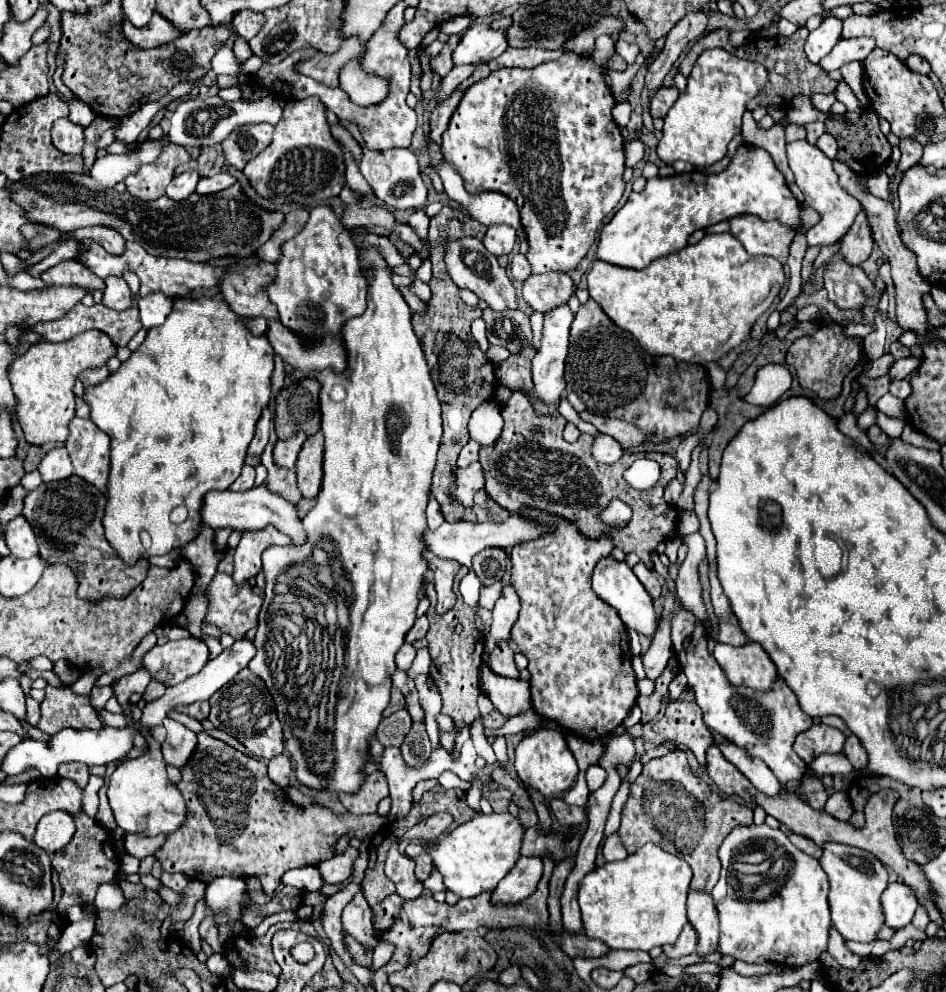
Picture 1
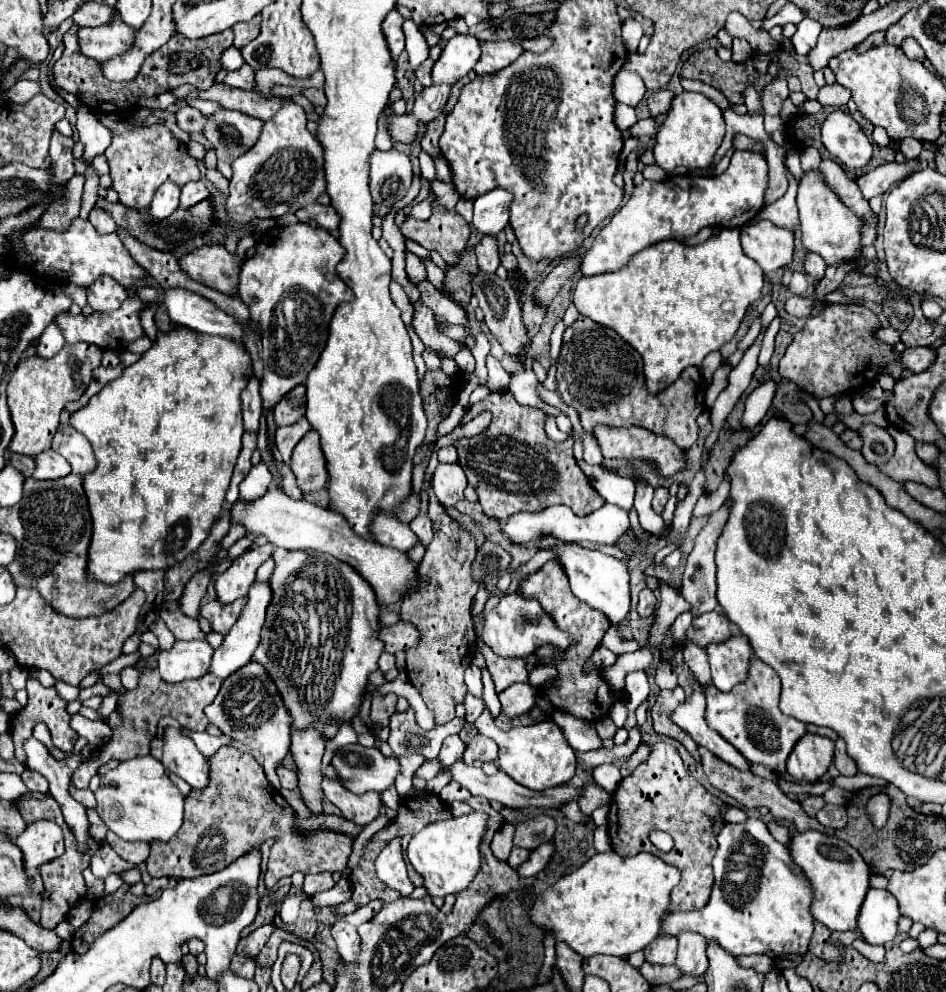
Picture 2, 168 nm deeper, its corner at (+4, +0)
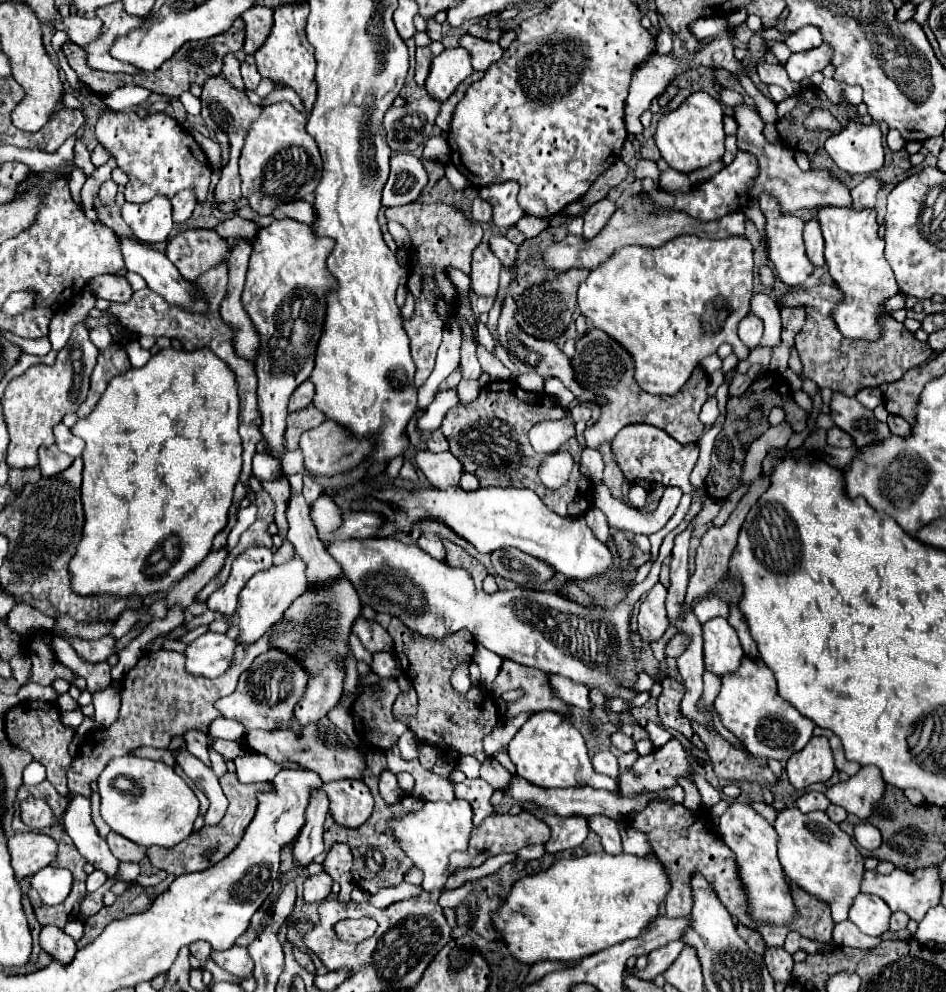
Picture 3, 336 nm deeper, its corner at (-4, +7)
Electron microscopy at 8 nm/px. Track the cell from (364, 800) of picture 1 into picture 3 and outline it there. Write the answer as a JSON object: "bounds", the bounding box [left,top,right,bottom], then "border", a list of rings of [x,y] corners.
{"bounds":[321,781,375,827],"border":[[[329,781],[321,787],[331,801],[331,813],[339,825],[359,827],[373,813],[375,799],[363,781]]]}

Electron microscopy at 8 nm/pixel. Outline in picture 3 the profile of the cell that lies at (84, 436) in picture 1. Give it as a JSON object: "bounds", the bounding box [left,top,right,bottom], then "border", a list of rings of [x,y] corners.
{"bounds":[53,423,85,459],"border":[[[59,423],[57,427],[53,427],[53,433],[55,433],[55,439],[57,439],[55,443],[57,443],[57,447],[59,447],[63,453],[71,455],[73,459],[83,455],[85,441],[81,441],[79,437],[75,437],[75,435],[69,431],[69,427],[65,427],[63,423]]]}

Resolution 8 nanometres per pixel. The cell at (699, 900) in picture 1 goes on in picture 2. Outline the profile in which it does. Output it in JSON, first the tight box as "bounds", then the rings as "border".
{"bounds":[675,932,707,976],"border":[[[683,932],[679,936],[679,950],[675,966],[683,976],[701,976],[707,970],[707,956],[705,956],[707,940],[695,932]]]}

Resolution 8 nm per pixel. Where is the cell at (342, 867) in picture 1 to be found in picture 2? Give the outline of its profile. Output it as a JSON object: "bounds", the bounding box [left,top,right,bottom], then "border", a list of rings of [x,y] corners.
{"bounds":[303,872,335,898],"border":[[[321,872],[321,874],[311,874],[311,876],[305,876],[305,884],[303,884],[303,894],[307,898],[315,896],[317,892],[325,892],[325,890],[331,890],[335,886],[335,880],[333,880],[333,874],[329,872]]]}

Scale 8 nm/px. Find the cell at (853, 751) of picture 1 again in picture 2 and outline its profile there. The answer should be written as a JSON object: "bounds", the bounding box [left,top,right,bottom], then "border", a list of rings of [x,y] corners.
{"bounds":[833,738,857,776],"border":[[[841,738],[835,740],[835,760],[833,760],[833,764],[837,766],[837,770],[839,770],[843,776],[853,776],[853,774],[857,774],[857,766],[855,766],[855,762],[847,756],[847,752],[845,752],[845,742],[843,742]]]}

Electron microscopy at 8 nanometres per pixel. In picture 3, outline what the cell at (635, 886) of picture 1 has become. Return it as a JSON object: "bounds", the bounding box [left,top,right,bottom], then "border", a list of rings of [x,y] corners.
{"bounds":[493,851,671,963],"border":[[[601,851],[585,857],[557,861],[547,871],[517,881],[503,907],[493,915],[493,923],[501,933],[503,941],[509,945],[511,953],[523,963],[535,963],[545,959],[581,959],[627,939],[639,937],[641,931],[645,931],[649,923],[657,917],[659,905],[661,901],[665,901],[669,891],[671,879],[667,867],[659,861],[659,857],[637,857],[629,853],[609,855]]]}

